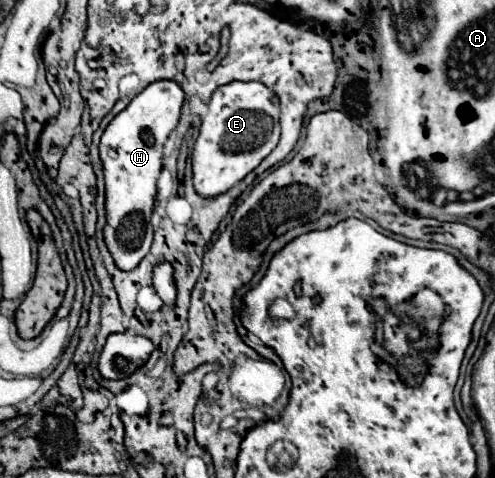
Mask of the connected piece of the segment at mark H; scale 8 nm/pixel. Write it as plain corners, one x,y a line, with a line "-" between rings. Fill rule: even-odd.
159,79
147,85
139,95
135,95
131,103
119,115
113,117
113,121
101,135
99,153
107,187
107,225
103,235
117,267
123,271
135,269
149,253
153,239
151,211
157,195
157,177
161,171
163,145
169,133
179,123
183,101
185,93
175,81
-
107,149
109,153
113,151
115,157
107,155

